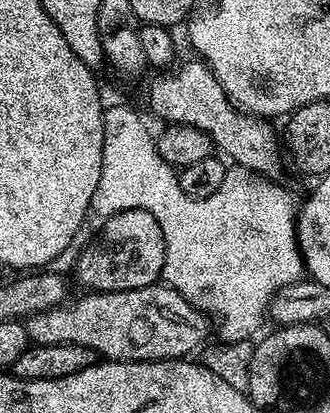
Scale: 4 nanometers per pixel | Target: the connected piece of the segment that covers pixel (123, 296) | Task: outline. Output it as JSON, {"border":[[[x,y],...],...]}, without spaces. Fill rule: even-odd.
{"border":[[[164,282],[143,286],[139,290],[90,291],[81,295],[85,296],[79,297],[78,300],[70,299],[51,310],[36,312],[34,316],[28,317],[24,325],[30,341],[47,346],[87,346],[107,360],[180,360],[193,354],[209,336],[210,321],[206,313],[199,311],[191,302],[187,302],[187,298],[183,298],[183,294],[179,294]]]}

